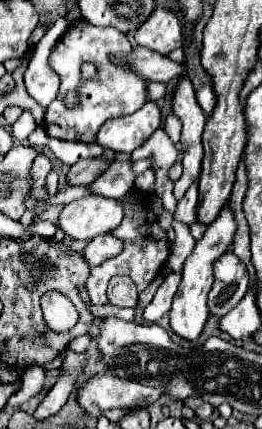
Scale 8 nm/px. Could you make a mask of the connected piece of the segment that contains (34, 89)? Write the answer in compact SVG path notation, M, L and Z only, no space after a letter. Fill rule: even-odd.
M57 19L55 25L43 35L43 39L37 43L37 49L29 61L29 67L25 71L25 87L27 93L41 105L47 107L59 93L59 77L49 67L47 59L55 43L63 37L65 29L69 27L67 19Z

